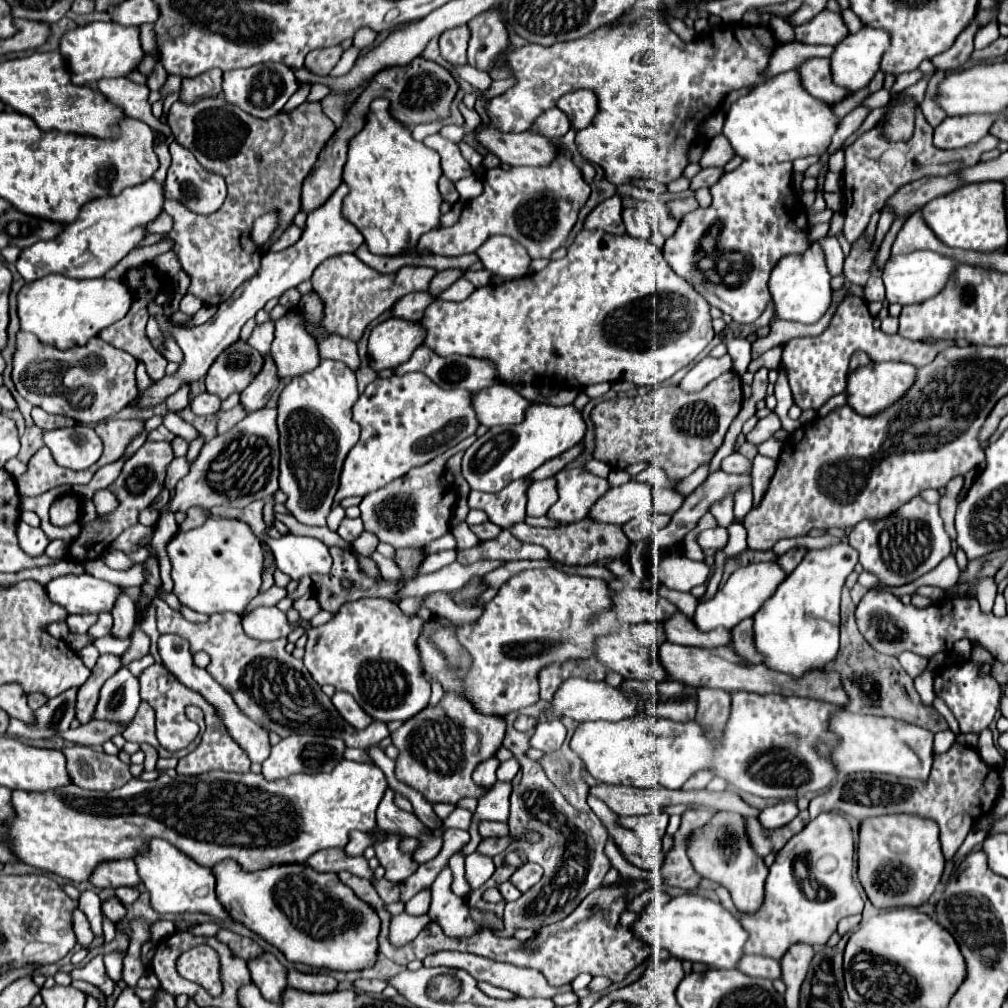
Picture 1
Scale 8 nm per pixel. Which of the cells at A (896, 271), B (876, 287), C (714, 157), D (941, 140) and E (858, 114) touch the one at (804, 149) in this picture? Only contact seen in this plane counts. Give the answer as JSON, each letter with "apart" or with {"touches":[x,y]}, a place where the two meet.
{"A":"apart","B":"apart","C":{"touches":[729,143]},"D":"apart","E":{"touches":[833,134]}}

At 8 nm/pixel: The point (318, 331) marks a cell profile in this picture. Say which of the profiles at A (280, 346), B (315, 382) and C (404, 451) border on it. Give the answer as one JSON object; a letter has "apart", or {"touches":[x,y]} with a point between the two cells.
{"A":{"touches":[307,330]},"B":"apart","C":"apart"}

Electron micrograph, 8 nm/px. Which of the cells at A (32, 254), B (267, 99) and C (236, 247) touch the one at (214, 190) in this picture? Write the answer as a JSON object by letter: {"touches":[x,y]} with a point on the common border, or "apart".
{"A":{"touches":[164,191]},"B":"apart","C":{"touches":[206,170]}}

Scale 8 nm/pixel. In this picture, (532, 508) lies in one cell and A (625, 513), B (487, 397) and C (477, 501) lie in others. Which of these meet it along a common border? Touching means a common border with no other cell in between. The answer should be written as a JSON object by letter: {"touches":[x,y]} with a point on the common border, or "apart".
{"A":"apart","B":"apart","C":{"touches":[526,500]}}

